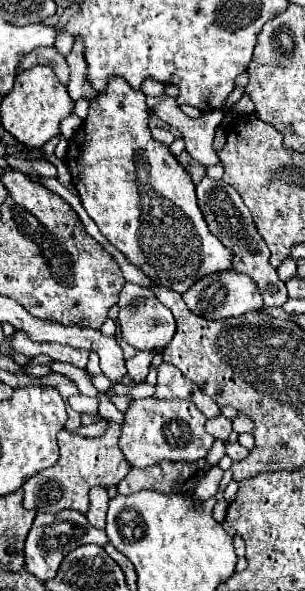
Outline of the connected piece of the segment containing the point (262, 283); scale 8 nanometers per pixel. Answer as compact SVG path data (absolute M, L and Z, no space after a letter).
M204 176L204 180L196 186L196 194L198 194L198 206L204 214L204 220L210 228L210 232L224 246L228 246L228 250L232 250L232 268L236 272L244 272L244 274L252 276L252 280L260 286L260 294L264 298L264 308L282 308L284 302L288 300L286 286L280 280L276 268L270 264L268 246L266 246L264 238L260 238L256 224L252 220L252 214L246 208L246 204L242 202L240 194L226 182L210 180L208 176Z

